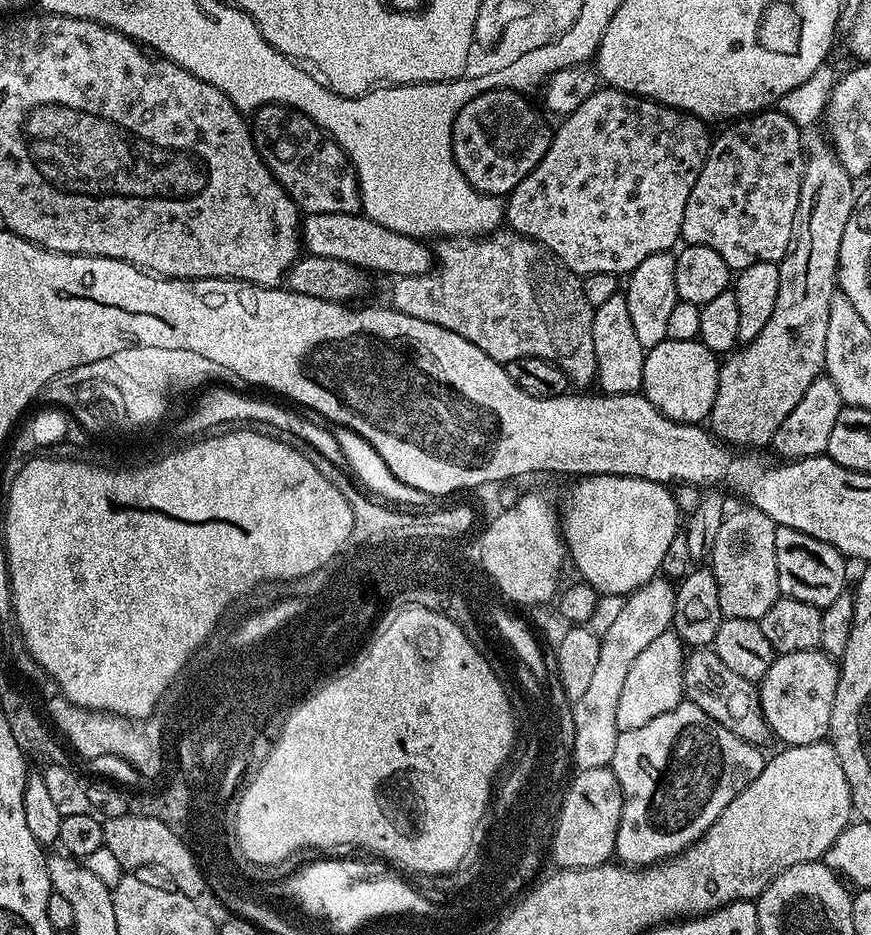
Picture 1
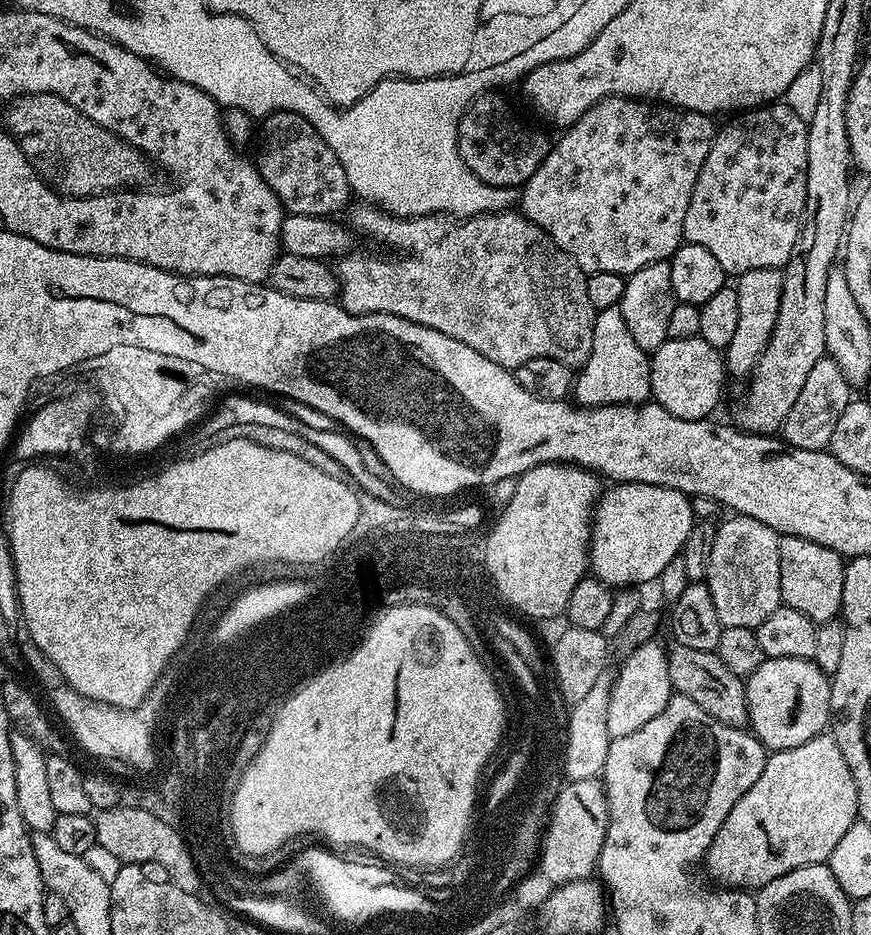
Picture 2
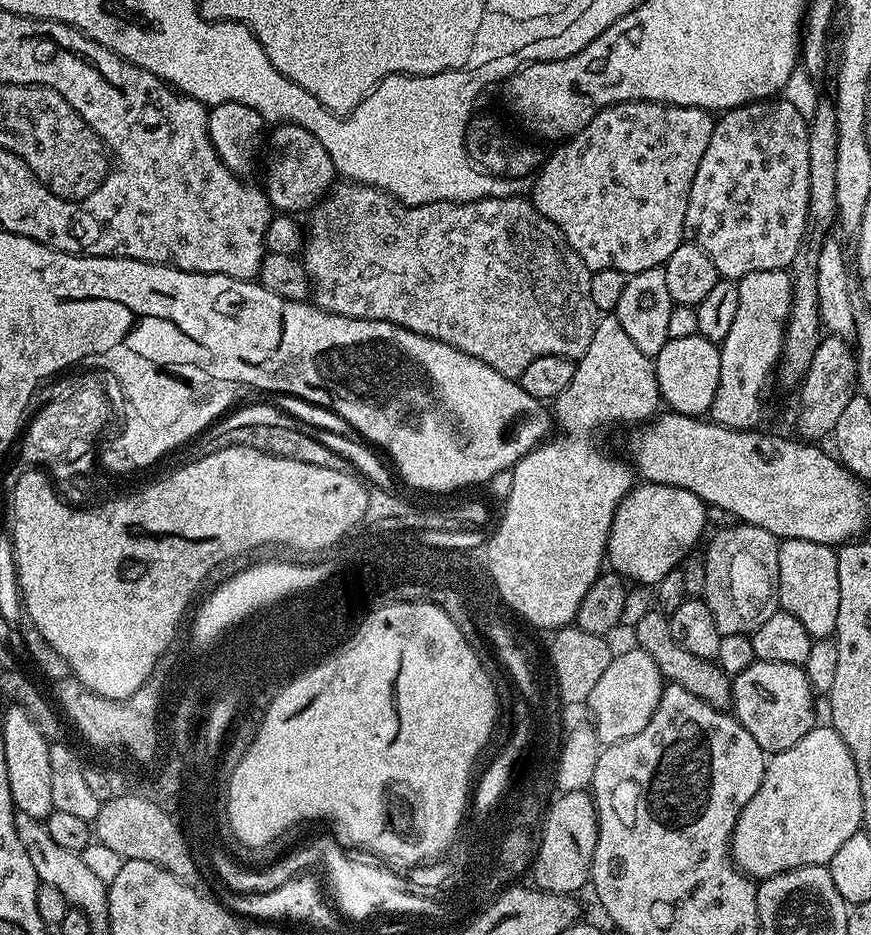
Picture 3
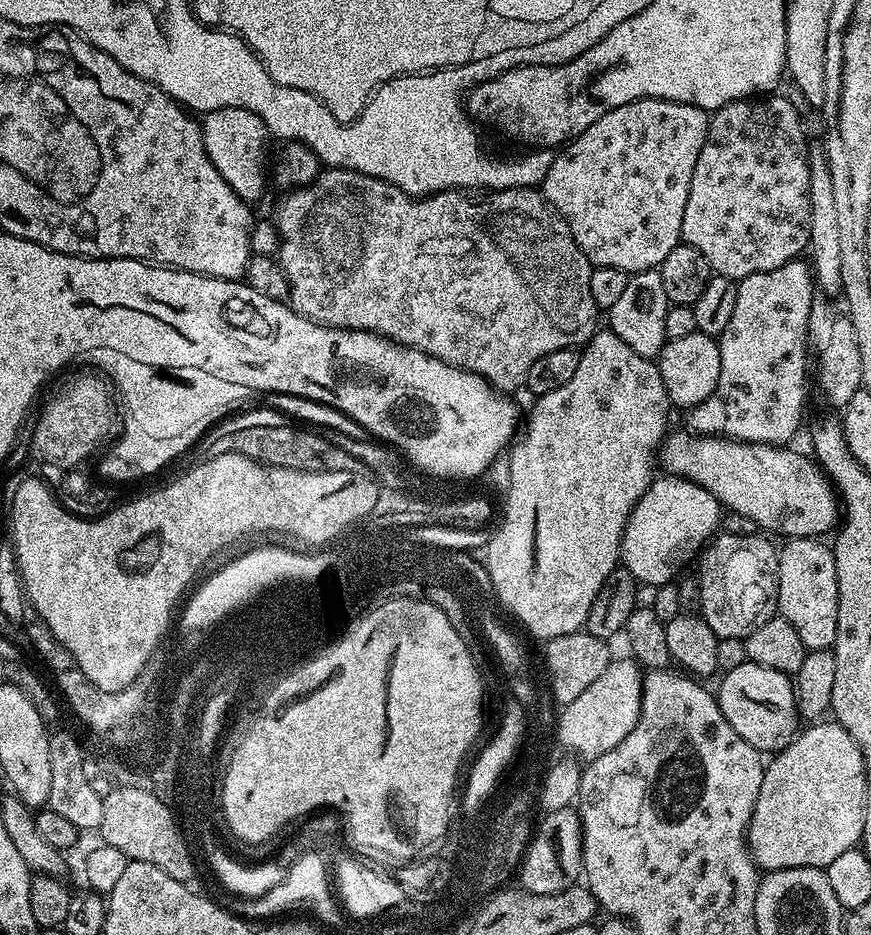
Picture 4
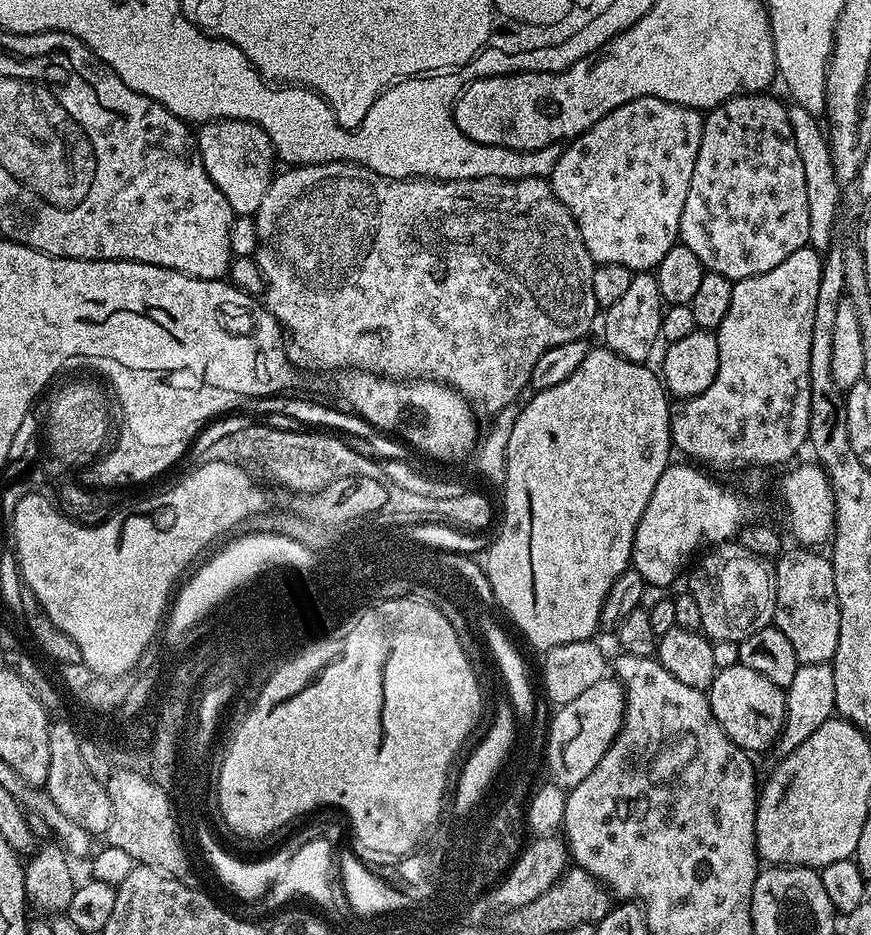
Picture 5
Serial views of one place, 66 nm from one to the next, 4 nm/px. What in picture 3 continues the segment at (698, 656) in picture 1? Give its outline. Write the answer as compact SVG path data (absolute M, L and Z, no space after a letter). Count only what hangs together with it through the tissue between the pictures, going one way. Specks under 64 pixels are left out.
M651 610L646 613L634 627L634 633L636 633L635 647L646 650L646 654L650 654L650 658L654 658L658 670L668 684L677 684L682 686L682 690L690 690L690 694L702 698L702 702L715 708L731 709L733 677L729 676L727 672L723 672L716 660L703 660L683 648L674 638L672 625L665 613L659 610Z

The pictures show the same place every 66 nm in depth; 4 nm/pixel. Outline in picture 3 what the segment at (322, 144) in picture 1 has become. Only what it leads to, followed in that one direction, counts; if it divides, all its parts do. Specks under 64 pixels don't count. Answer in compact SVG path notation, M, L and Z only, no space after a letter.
M278 124L271 131L266 136L268 161L264 164L264 195L277 213L297 214L296 212L302 211L304 207L307 209L329 195L330 189L337 183L338 173L334 162L330 162L330 154L326 154L326 148L322 146L322 142L318 142L318 138L314 138L314 134L310 134L310 130L302 130L302 126L297 124Z

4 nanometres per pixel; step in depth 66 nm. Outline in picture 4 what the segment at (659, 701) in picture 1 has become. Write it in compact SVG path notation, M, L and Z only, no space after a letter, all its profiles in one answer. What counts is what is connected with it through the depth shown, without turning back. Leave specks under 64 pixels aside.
M614 658L574 702L563 705L555 725L555 739L564 750L579 749L584 762L597 760L602 754L614 750L640 720L640 707L644 697L644 677L641 665L635 659Z

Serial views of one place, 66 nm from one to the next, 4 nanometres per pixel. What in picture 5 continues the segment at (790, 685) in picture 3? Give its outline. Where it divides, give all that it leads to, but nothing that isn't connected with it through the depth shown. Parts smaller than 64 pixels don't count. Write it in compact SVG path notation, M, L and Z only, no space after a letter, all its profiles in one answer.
M739 663L719 669L714 682L706 689L714 718L718 718L728 737L749 754L764 752L775 745L786 718L784 693L785 689L770 682L770 678L762 678L758 670L750 670Z

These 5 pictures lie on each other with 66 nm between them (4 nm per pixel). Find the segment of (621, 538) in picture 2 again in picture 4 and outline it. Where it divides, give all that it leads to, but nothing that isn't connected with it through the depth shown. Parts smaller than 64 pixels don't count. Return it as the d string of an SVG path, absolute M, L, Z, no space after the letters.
M680 476L661 477L653 479L646 494L632 507L620 547L622 568L637 582L657 586L681 575L680 567L717 535L722 517L722 505L702 486Z

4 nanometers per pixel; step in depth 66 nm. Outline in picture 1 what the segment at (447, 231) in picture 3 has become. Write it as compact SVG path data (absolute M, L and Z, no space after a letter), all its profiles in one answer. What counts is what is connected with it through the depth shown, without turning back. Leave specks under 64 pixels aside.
M497 230L489 232L487 236L477 236L475 238L444 238L439 241L440 245L435 245L434 256L435 264L431 272L421 276L398 276L391 281L392 300L391 307L402 314L410 314L410 318L422 318L426 322L434 322L451 332L462 334L466 342L474 342L478 350L490 354L490 358L501 362L517 360L523 356L537 356L543 360L549 360L550 363L556 364L568 375L569 381L576 384L577 389L584 390L588 383L596 380L596 359L594 358L594 334L592 333L592 313L593 308L590 302L586 302L586 294L582 294L582 279L577 276L557 258L549 248L542 247L536 240L526 238L522 234L511 230Z

